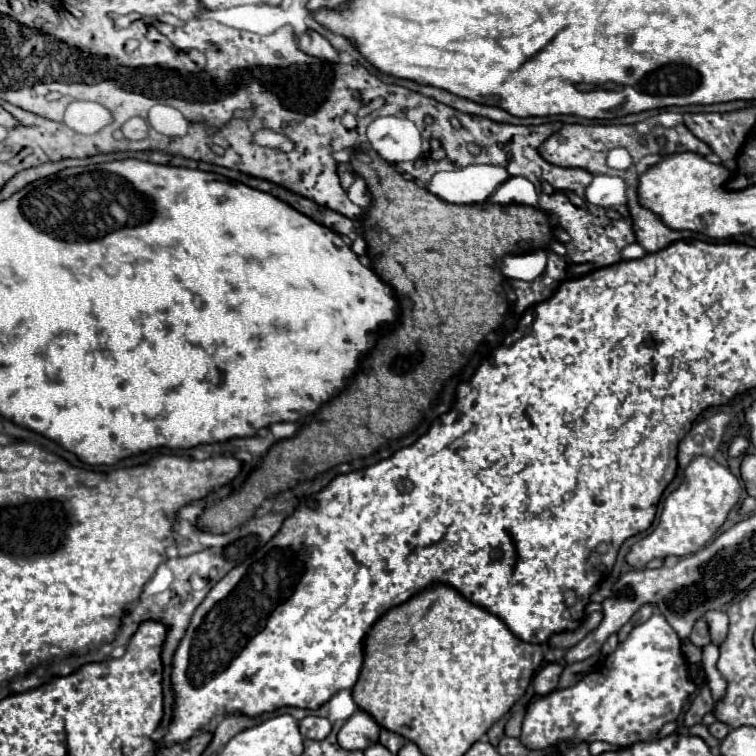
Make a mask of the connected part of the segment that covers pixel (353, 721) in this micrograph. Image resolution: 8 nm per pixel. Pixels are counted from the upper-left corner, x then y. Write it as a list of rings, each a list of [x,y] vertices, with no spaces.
[[[358,709],[340,729],[338,733],[338,743],[348,749],[348,751],[364,751],[366,747],[370,747],[372,743],[378,741],[378,733],[380,733],[380,725],[376,723],[376,719]]]

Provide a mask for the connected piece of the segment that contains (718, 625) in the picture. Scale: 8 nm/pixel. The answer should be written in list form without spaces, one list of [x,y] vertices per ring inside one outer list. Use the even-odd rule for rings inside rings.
[[[712,610],[704,615],[708,627],[710,627],[710,635],[712,635],[712,643],[720,645],[728,633],[728,615],[724,611]]]

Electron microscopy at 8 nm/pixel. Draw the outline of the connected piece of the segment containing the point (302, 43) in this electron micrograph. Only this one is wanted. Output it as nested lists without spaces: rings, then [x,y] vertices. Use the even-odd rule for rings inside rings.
[[[306,31],[300,37],[298,47],[306,55],[312,55],[312,57],[318,57],[318,59],[324,59],[324,61],[330,61],[330,63],[338,63],[340,61],[338,51],[320,33],[316,33],[316,31]]]

